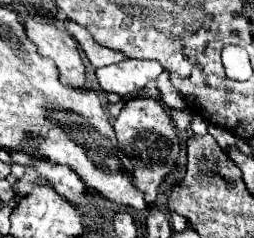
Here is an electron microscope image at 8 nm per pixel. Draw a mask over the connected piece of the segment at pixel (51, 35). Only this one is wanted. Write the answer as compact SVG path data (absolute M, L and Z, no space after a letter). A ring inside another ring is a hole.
M32 17L24 21L24 29L28 39L38 47L38 53L42 57L54 59L60 69L62 83L84 87L84 63L78 51L78 43L68 31Z

